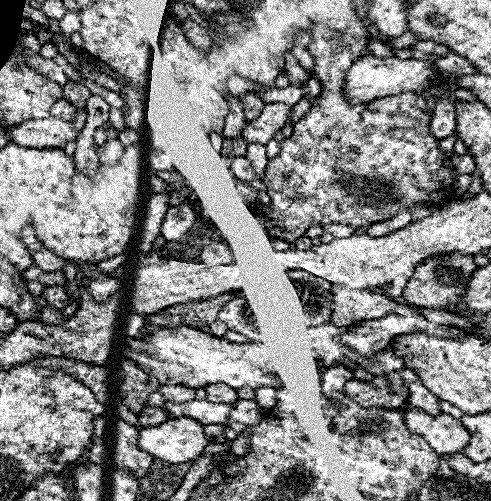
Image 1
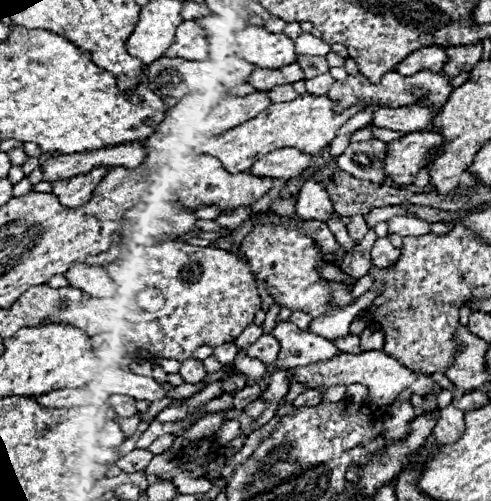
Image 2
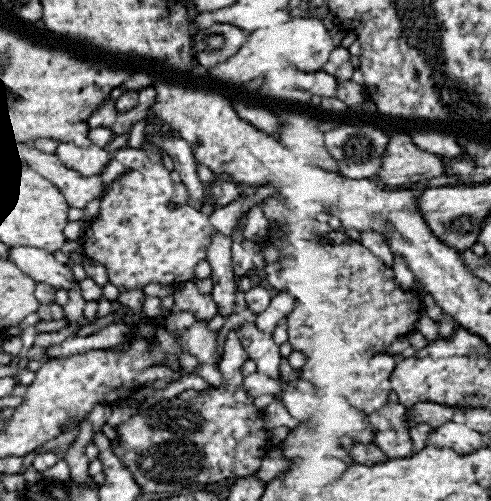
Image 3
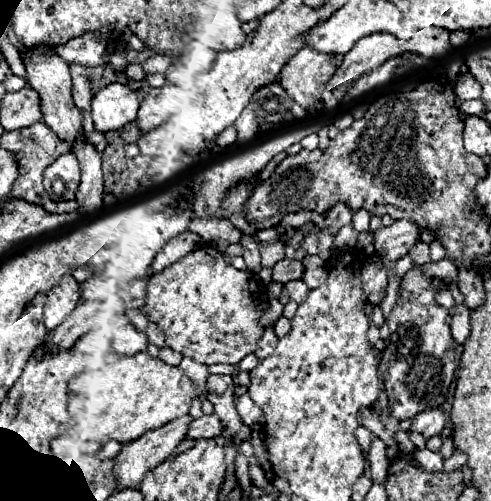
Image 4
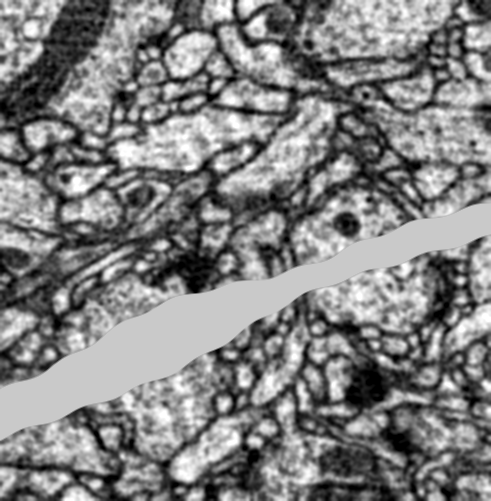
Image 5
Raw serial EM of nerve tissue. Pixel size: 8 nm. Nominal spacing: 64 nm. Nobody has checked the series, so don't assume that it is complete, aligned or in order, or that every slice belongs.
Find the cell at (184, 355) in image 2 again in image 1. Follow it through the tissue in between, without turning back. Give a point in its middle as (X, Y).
(123, 218)

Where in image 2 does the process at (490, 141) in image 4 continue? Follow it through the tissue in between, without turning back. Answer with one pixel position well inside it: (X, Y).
(484, 326)

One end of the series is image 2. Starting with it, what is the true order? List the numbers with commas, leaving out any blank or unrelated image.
2, 5, 3, 1, 4

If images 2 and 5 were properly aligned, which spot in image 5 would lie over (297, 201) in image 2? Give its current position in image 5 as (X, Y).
(218, 203)

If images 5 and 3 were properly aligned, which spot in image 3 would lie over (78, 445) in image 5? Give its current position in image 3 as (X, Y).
(410, 381)

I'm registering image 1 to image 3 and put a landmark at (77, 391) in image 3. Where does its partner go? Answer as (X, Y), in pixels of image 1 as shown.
(132, 33)

